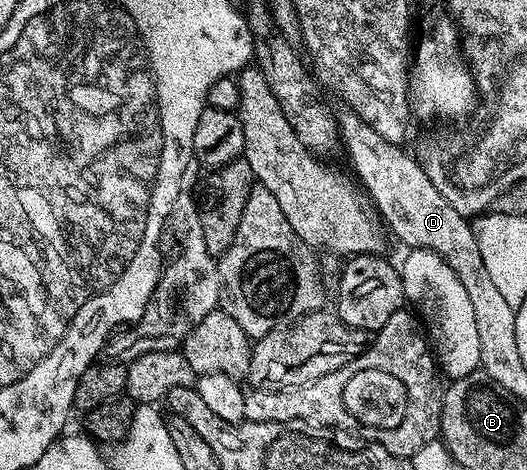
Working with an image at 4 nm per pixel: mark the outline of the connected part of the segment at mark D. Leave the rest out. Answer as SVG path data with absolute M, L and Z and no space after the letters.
M352 114L345 116L340 121L340 132L345 150L347 148L358 176L367 185L368 191L366 190L366 193L368 197L371 196L375 200L383 213L391 218L395 217L395 230L399 233L400 238L407 243L408 247L427 248L440 255L461 280L461 284L463 284L473 306L479 306L479 302L475 302L475 298L487 298L487 294L500 294L499 298L502 298L501 290L497 288L497 284L493 283L493 278L489 275L489 270L485 260L483 260L474 225L468 217L459 214L447 198L437 190L422 163L415 158L412 160L405 152L406 149L389 149L389 144L385 138L378 135L359 117Z

